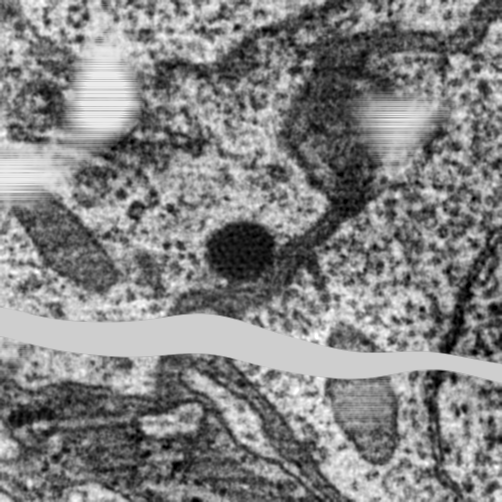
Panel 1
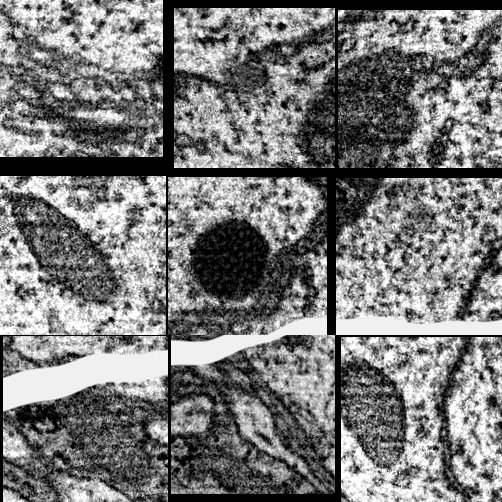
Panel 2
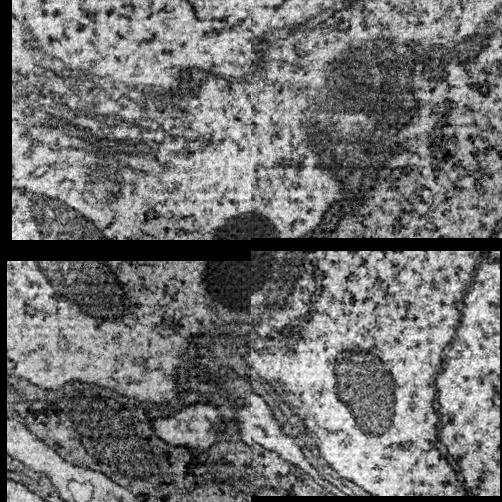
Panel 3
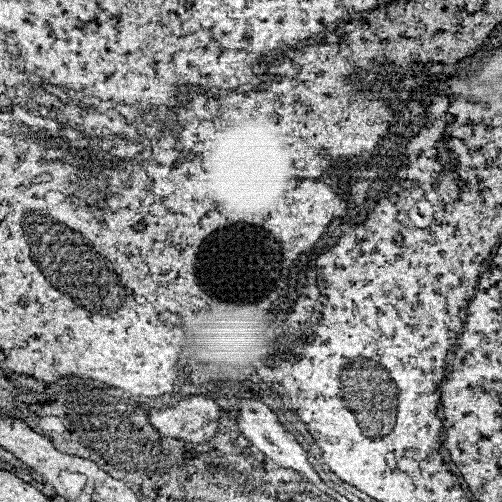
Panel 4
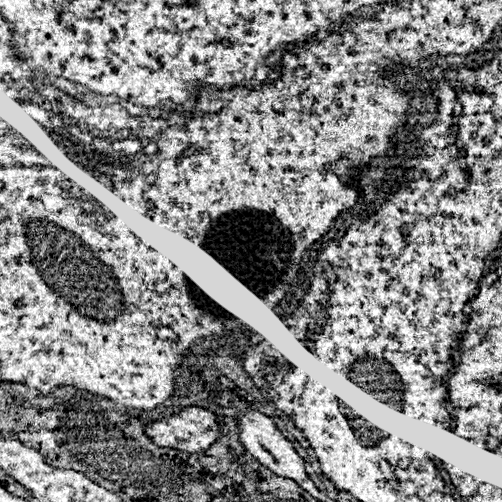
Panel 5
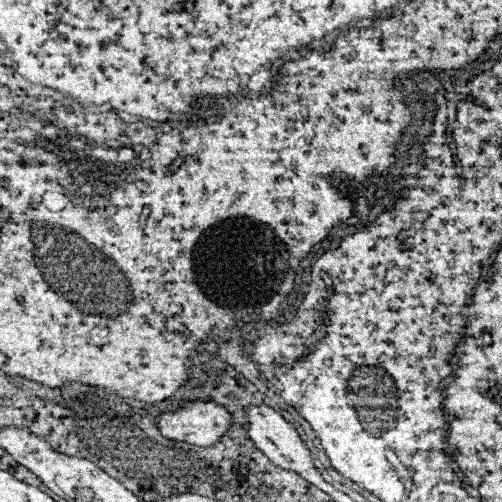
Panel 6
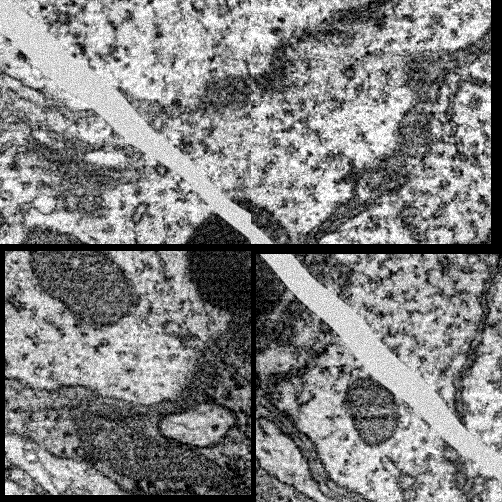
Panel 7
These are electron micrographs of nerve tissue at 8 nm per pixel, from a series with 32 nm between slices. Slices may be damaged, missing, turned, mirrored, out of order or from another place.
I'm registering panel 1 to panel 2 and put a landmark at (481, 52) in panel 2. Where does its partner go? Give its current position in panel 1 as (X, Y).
(481, 30)

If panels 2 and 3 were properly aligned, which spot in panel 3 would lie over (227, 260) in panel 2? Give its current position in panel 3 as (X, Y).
(242, 273)

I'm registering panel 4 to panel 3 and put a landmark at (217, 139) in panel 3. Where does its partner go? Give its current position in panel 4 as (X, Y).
(205, 151)

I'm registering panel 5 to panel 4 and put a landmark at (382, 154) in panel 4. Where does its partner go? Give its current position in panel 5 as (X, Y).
(389, 144)

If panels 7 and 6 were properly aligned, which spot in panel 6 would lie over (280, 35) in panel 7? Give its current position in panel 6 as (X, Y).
(283, 52)

